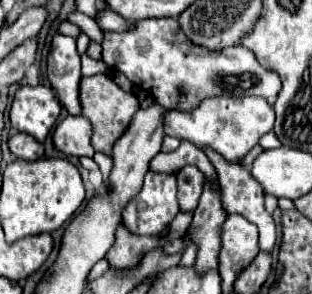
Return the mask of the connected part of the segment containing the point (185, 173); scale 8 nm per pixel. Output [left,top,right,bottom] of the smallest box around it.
[178,167,204,213]

